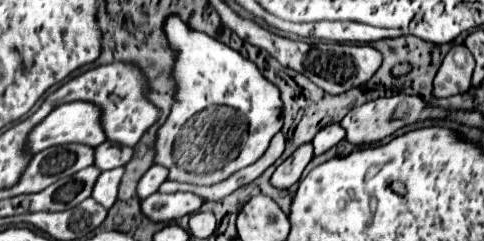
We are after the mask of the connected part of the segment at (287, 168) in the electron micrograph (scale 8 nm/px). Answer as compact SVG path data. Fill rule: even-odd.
M311 142L301 144L283 164L277 166L277 170L271 176L271 184L279 190L293 186L301 178L305 166L311 162L311 158L313 158L313 144Z

